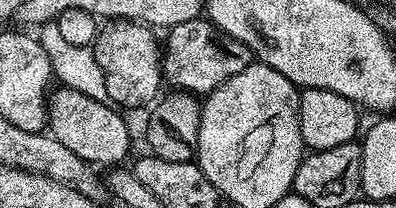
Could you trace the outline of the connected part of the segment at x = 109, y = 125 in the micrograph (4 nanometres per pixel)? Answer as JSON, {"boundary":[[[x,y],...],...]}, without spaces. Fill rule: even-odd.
{"boundary":[[[64,86],[54,87],[47,96],[47,132],[54,136],[71,154],[89,166],[94,164],[109,164],[117,166],[129,152],[129,128],[120,111],[105,100],[87,98],[74,88]]]}

